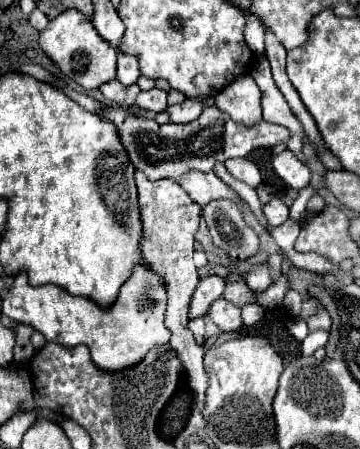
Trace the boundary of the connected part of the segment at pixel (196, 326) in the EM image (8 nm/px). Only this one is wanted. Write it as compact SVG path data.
M193 318L193 320L189 320L187 328L193 332L197 344L203 344L203 340L205 340L205 322L203 322L203 318Z

